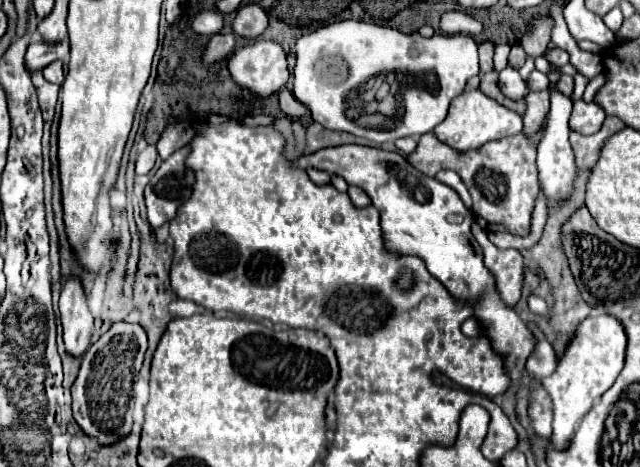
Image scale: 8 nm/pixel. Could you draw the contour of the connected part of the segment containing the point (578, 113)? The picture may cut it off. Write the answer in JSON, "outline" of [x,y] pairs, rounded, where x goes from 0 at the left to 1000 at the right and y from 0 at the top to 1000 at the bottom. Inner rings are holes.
{"outline":[[[911,212],[898,216],[895,225],[895,242],[889,255],[889,276],[895,281],[908,281],[911,289],[923,289],[933,285],[945,259],[945,238],[939,229],[933,229],[930,216],[914,221]]]}

